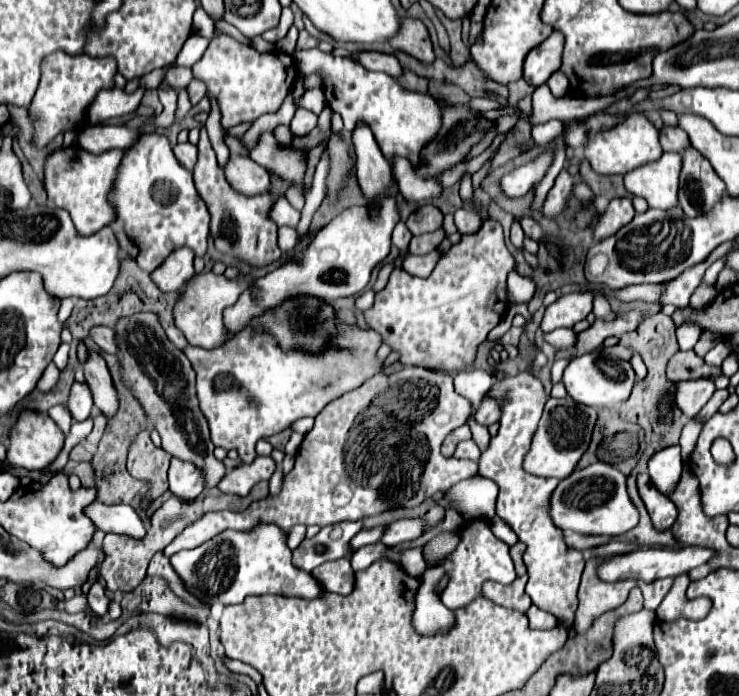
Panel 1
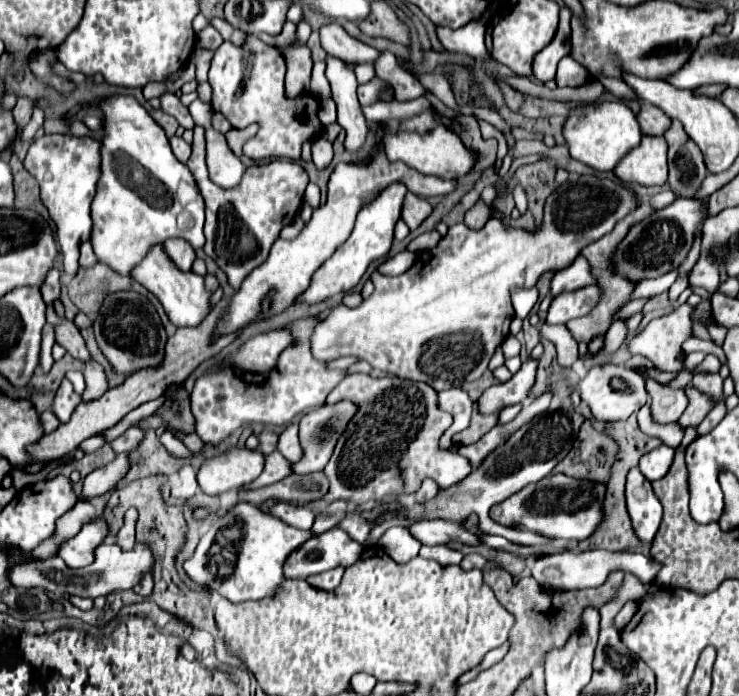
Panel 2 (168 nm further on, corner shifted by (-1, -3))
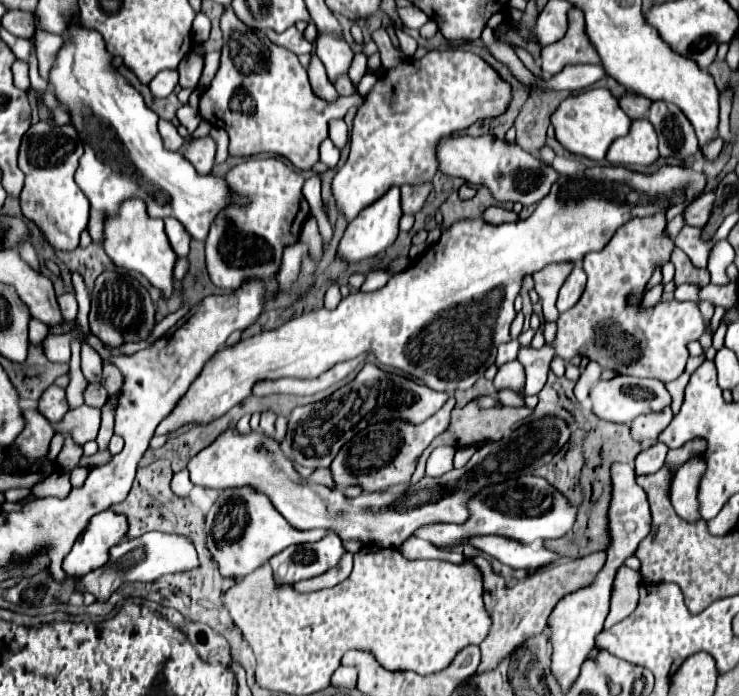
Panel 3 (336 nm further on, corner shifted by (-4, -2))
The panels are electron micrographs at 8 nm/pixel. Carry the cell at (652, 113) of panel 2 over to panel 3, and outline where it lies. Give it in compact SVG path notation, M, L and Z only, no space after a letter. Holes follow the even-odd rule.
M633 94L623 96L619 102L621 102L621 108L625 110L625 114L629 114L631 120L647 118L647 112L651 108L649 98L641 98L641 96L633 96Z

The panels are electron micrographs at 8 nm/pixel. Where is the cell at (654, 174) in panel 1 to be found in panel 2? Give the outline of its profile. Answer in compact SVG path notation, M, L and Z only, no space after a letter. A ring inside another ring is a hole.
M644 135L642 143L614 167L614 175L622 181L640 185L662 185L668 181L668 145L664 137Z

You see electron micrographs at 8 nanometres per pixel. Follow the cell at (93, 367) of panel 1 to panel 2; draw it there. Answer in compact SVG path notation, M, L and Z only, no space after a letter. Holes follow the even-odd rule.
M46 305L46 309L48 309L48 311L46 311L46 321L54 325L56 343L62 345L62 347L64 347L72 357L76 357L76 359L82 359L82 361L92 359L90 353L88 353L88 349L86 349L86 343L84 343L80 331L76 329L76 325L74 325L72 321L68 321L68 319L58 317L52 305Z

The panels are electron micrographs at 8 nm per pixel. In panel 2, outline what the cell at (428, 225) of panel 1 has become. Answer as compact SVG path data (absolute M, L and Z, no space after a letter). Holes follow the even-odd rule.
M406 193L406 199L404 199L402 207L404 207L402 209L402 219L412 231L432 213L432 205L426 199L420 199L414 193Z

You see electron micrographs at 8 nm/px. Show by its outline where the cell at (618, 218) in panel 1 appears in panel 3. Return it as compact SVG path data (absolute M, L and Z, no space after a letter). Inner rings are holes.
M661 210L653 216L645 216L645 218L631 218L625 226L621 226L617 230L617 234L611 238L611 242L603 250L589 252L583 258L583 270L589 272L585 294L581 296L581 302L577 302L577 306L573 306L573 310L567 310L565 314L559 316L557 338L555 338L553 346L545 344L539 350L535 350L535 348L519 350L517 360L523 360L525 374L527 374L525 386L521 392L523 396L535 396L545 386L549 364L555 354L565 360L571 360L573 356L581 354L581 356L587 356L589 360L599 362L601 366L615 368L619 374L629 374L629 376L637 376L637 378L657 378L661 382L675 380L685 370L685 362L689 358L687 344L691 340L699 340L707 328L707 320L703 318L699 304L671 300L671 302L659 302L657 306L653 306L649 310L639 310L639 308L635 310L635 308L627 306L627 296L641 292L645 288L645 284L649 282L653 270L669 262L673 242L669 238L661 238L661 230L665 226L667 226L665 210Z

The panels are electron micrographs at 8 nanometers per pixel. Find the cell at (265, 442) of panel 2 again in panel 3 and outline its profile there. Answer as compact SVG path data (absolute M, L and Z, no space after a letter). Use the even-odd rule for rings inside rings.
M263 412L260 418L260 428L264 429L264 434L273 437L275 431L276 415L273 412Z

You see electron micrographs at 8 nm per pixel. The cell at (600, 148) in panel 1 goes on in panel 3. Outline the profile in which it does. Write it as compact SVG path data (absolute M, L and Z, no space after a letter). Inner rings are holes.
M591 88L583 90L577 96L565 98L559 108L551 116L551 124L555 126L557 140L577 156L585 156L589 160L605 160L609 146L621 138L627 136L631 130L631 120L619 106L619 100L607 90L607 88Z

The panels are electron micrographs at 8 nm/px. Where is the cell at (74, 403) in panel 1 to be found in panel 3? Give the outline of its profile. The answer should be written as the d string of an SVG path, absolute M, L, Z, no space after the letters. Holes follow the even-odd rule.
M49 386L41 400L39 400L39 410L41 414L45 414L45 418L49 418L53 424L61 421L68 411L67 396L65 396L65 388L61 386Z

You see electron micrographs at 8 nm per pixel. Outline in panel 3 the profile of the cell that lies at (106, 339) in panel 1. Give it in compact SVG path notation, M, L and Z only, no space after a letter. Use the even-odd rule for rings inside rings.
M63 294L57 298L59 306L61 306L61 312L65 316L67 322L73 322L77 318L77 300L75 300L75 294Z

